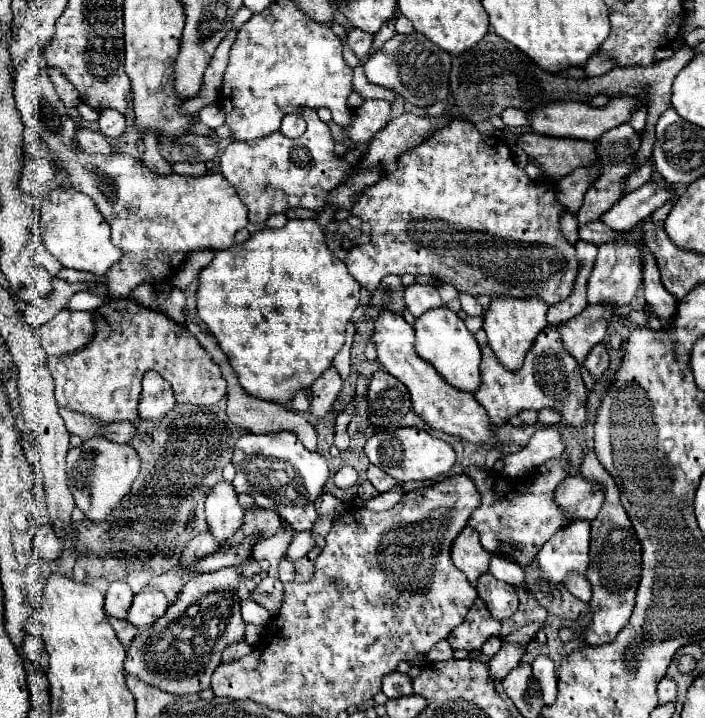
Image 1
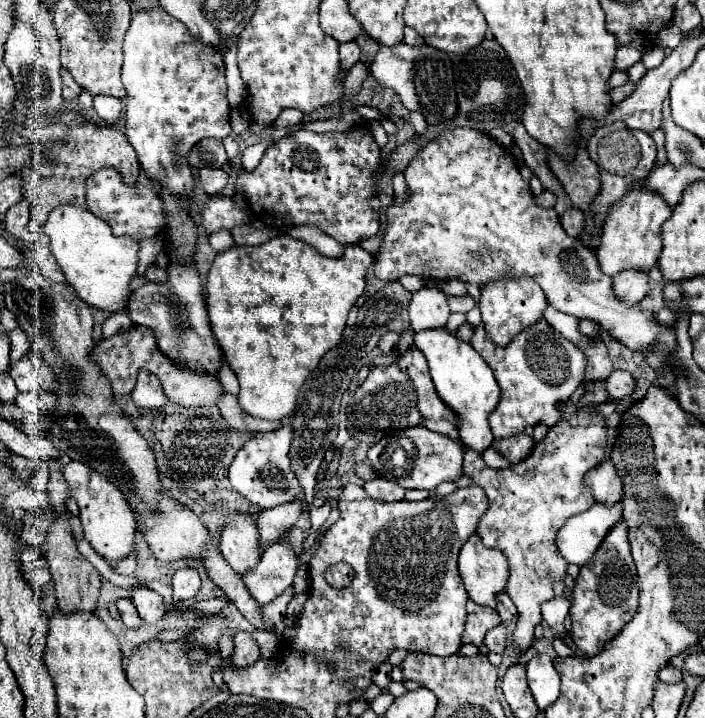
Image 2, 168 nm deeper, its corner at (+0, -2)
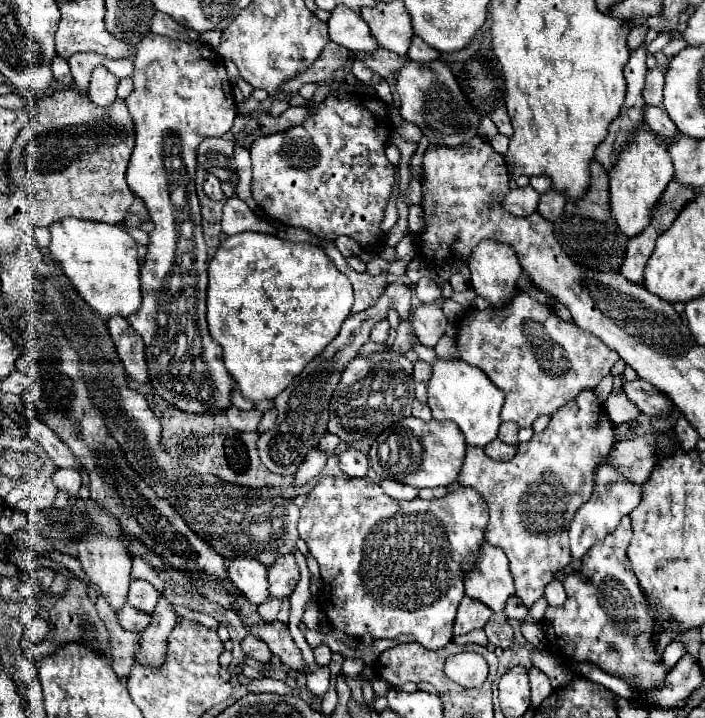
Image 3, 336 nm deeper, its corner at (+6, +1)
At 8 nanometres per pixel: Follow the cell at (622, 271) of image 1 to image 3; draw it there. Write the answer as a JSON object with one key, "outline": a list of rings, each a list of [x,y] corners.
{"outline":[[[642,126],[642,132],[622,150],[616,166],[610,172],[610,216],[616,220],[622,234],[632,240],[652,220],[652,212],[662,198],[662,192],[674,176],[672,160],[666,146],[658,142],[658,136]]]}

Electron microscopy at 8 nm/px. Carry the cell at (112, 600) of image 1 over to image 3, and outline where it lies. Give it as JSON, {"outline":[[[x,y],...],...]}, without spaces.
{"outline":[[[124,604],[120,610],[118,610],[118,622],[124,630],[130,630],[130,632],[142,632],[148,624],[150,624],[150,616],[146,616],[144,612],[138,612],[134,606],[130,604]]]}

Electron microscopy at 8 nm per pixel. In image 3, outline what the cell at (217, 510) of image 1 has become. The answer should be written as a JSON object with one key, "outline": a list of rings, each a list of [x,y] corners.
{"outline":[[[232,558],[228,562],[230,580],[254,602],[262,604],[268,598],[266,566],[254,558]]]}

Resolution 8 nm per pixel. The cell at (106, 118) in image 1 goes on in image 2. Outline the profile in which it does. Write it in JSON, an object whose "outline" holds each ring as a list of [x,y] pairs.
{"outline":[[[96,95],[94,109],[100,119],[104,119],[108,125],[114,125],[122,113],[122,101],[116,97],[108,97],[108,95]]]}

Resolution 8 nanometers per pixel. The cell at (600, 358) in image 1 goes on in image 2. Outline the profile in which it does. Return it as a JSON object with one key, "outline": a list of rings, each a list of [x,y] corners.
{"outline":[[[614,371],[604,383],[606,383],[606,389],[612,399],[630,397],[636,389],[636,379],[626,371]]]}

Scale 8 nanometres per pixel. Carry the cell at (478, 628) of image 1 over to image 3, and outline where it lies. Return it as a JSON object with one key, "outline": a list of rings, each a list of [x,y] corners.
{"outline":[[[464,596],[460,606],[458,606],[458,614],[456,614],[456,622],[454,622],[454,634],[468,634],[472,630],[484,628],[490,614],[492,614],[492,610],[486,608],[486,604],[478,602],[478,600],[470,600],[468,596]]]}

